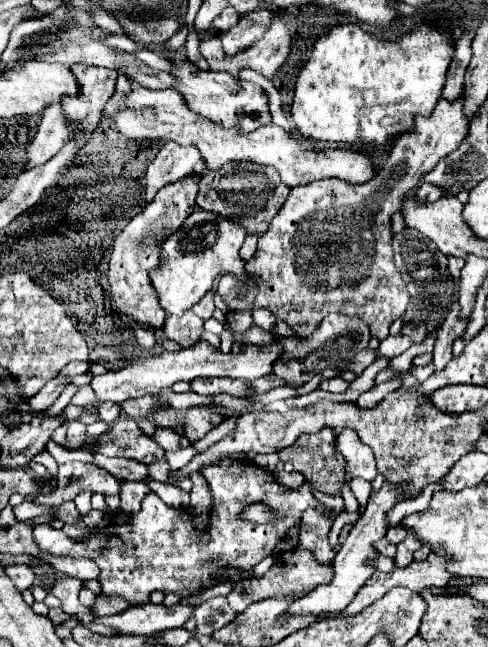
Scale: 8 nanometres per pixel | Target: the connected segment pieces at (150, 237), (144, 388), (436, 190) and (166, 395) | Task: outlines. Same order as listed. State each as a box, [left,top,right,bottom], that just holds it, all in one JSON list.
[[108,175,200,329],[90,339,284,403],[416,185,442,203],[162,389,212,409]]

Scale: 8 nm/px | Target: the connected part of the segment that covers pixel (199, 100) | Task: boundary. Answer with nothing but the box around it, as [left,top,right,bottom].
[168,51,270,133]

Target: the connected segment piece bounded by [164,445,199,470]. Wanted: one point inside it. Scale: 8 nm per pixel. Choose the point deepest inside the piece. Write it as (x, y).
(178, 459)

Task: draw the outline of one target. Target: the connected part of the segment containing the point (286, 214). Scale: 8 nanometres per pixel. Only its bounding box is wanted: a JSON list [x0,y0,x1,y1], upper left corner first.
[216,97,468,341]

